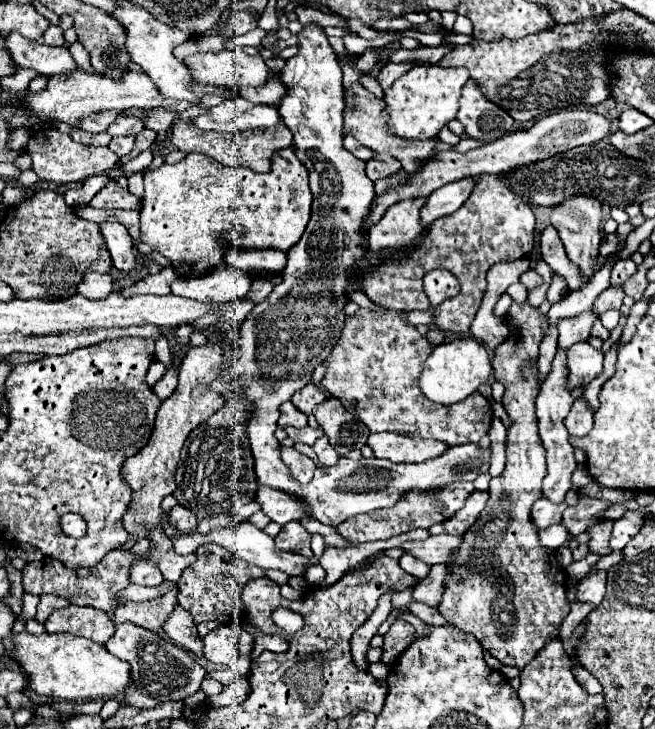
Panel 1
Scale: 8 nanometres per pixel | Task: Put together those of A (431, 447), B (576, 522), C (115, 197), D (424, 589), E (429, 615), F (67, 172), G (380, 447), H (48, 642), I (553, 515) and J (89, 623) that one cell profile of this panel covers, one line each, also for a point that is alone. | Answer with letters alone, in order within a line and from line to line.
A G
B
C
D
E
F
H
I
J

